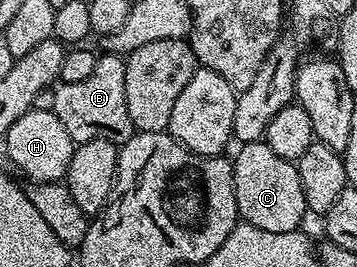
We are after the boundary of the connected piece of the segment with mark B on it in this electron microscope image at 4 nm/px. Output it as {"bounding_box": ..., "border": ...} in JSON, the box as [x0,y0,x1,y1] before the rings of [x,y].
{"bounding_box":[53,53,135,144],"border":[[[112,53],[97,55],[95,69],[83,81],[61,83],[55,90],[53,111],[63,121],[63,129],[74,144],[106,139],[115,144],[126,143],[135,133],[131,113],[127,113],[125,92],[125,59]]]}

